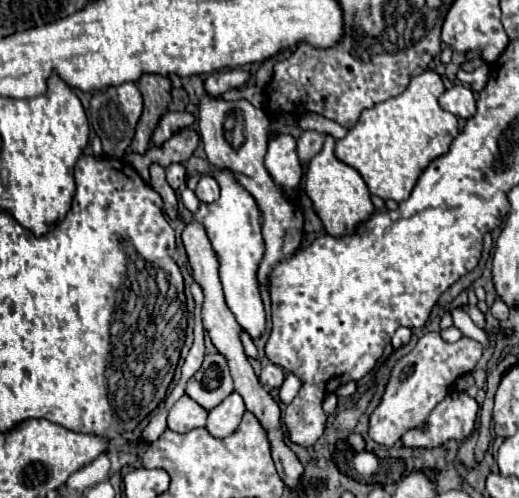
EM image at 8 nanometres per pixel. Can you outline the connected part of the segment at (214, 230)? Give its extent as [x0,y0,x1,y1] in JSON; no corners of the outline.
[194,167,266,337]

